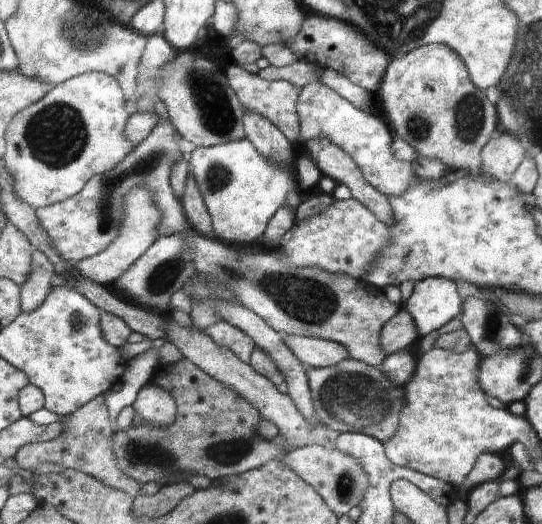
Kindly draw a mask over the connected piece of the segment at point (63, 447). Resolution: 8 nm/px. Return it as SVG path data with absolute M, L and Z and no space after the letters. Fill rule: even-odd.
M116 383L110 391L100 394L91 402L83 405L78 411L75 411L70 417L67 417L68 429L62 437L56 440L32 442L22 446L16 455L20 466L24 470L37 474L37 470L45 464L58 464L66 469L77 469L86 475L91 475L106 485L127 493L131 498L138 497L140 490L142 490L142 484L132 476L123 473L118 467L116 456L112 451L112 438L116 429L108 416L106 397L122 388L123 383Z

